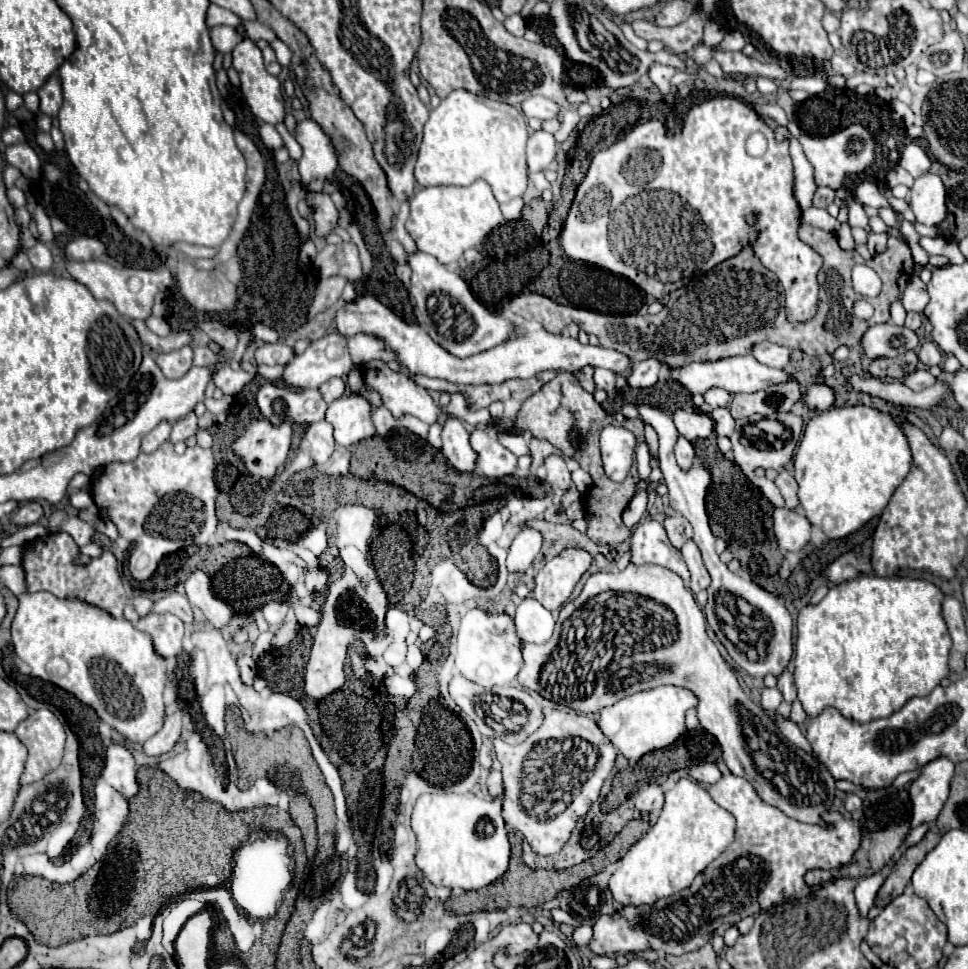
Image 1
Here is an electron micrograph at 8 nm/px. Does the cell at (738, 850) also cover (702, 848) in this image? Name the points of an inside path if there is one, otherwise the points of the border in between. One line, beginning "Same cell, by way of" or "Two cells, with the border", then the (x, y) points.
Two cells, with the border (674, 895), (689, 888), (694, 878), (714, 862), (734, 841), (736, 819), (728, 810), (724, 810), (719, 804), (716, 804), (710, 794), (708, 794)

